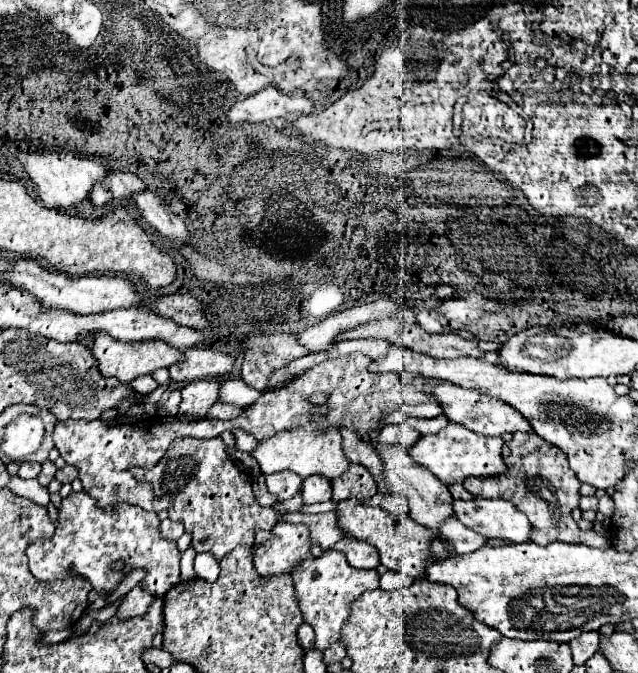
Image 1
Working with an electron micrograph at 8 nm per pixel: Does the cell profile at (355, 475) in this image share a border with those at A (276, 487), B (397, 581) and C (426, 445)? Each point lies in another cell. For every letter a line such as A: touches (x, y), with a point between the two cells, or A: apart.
A: apart
B: apart
C: apart

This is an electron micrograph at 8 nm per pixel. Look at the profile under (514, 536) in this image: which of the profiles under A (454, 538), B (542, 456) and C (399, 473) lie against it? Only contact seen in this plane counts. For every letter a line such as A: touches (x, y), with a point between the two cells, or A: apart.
A: touches (468, 527)
B: touches (515, 507)
C: touches (451, 507)

